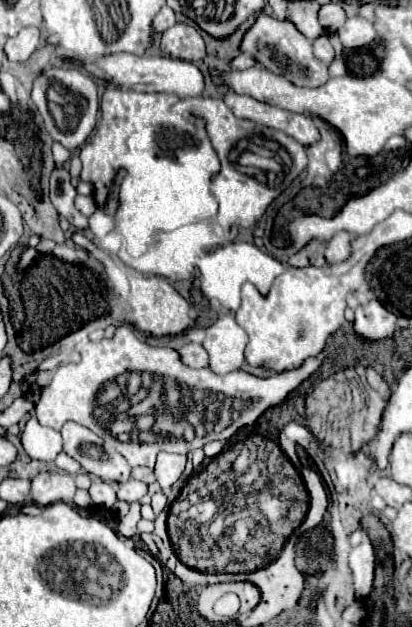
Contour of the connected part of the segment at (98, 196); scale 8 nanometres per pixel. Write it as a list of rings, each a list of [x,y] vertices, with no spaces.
[[[107,87],[101,97],[101,121],[91,135],[91,139],[81,147],[81,181],[93,185],[93,199],[103,207],[105,193],[111,191],[111,179],[115,173],[125,167],[127,175],[123,179],[123,197],[119,201],[119,211],[115,215],[115,229],[123,235],[127,243],[127,251],[133,257],[143,255],[149,247],[155,247],[159,233],[169,233],[177,227],[199,223],[199,221],[215,221],[217,203],[211,195],[211,179],[219,173],[217,153],[207,137],[205,121],[195,116],[172,113],[171,105],[181,98],[167,93],[131,91],[127,87]]]

